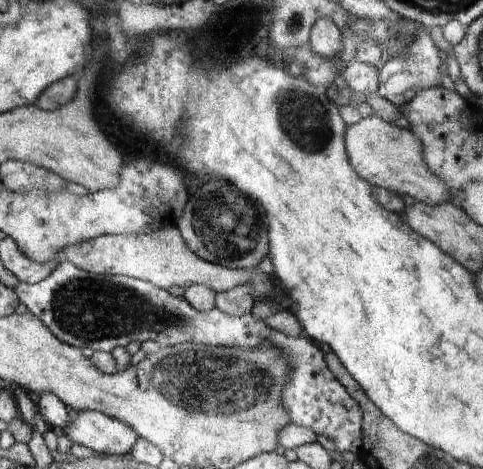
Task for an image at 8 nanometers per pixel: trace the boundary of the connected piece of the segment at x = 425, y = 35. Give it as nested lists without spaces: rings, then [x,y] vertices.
[[[416,24],[416,38],[406,46],[403,55],[392,56],[379,67],[380,86],[377,95],[389,100],[394,106],[402,106],[410,102],[420,90],[436,88],[440,86],[440,79],[447,70],[441,69],[444,64],[440,56],[440,50],[434,45],[429,35],[429,30]]]

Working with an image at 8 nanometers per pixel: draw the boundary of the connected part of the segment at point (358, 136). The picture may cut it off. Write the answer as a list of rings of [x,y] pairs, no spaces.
[[[374,115],[362,117],[353,125],[346,125],[344,140],[352,168],[362,180],[370,182],[372,186],[382,186],[386,190],[412,196],[415,201],[432,206],[450,203],[450,188],[434,172],[428,170],[428,166],[424,164],[424,146],[410,129],[402,129]]]

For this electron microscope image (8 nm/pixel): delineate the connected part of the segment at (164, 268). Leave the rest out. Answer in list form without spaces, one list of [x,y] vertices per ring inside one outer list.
[[[168,226],[168,228],[160,228],[160,230],[152,230],[152,232],[146,232],[146,234],[98,236],[98,238],[95,238],[94,240],[90,240],[90,242],[82,242],[82,244],[64,248],[62,258],[75,264],[76,268],[84,269],[89,273],[114,276],[126,275],[143,281],[148,281],[150,284],[164,290],[168,290],[170,286],[180,286],[180,288],[187,289],[192,285],[198,284],[218,293],[232,290],[232,288],[240,286],[240,284],[248,284],[248,286],[252,286],[252,296],[254,296],[254,299],[258,298],[258,300],[268,298],[268,296],[271,296],[271,291],[273,290],[270,274],[265,274],[259,267],[253,267],[252,269],[231,269],[198,258],[196,253],[188,248],[188,245],[184,238],[182,238],[179,229],[172,226]]]

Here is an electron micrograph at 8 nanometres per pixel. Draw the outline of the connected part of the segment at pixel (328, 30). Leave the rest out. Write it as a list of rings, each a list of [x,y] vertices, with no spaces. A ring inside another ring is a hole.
[[[318,18],[309,34],[309,46],[318,56],[332,60],[342,50],[341,30],[330,18]]]

